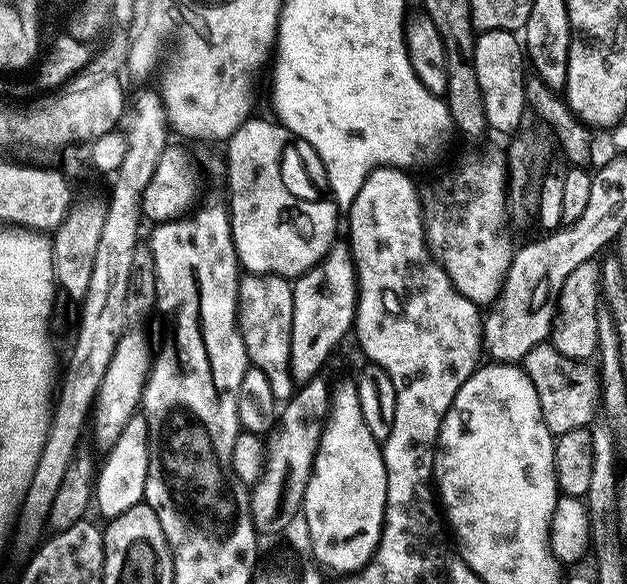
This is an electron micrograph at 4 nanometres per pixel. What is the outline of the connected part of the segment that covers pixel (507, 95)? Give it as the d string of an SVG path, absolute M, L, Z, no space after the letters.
M490 30L477 35L474 70L478 74L489 129L512 133L519 129L520 119L526 115L526 72L523 72L523 68L526 68L526 52L516 32Z

